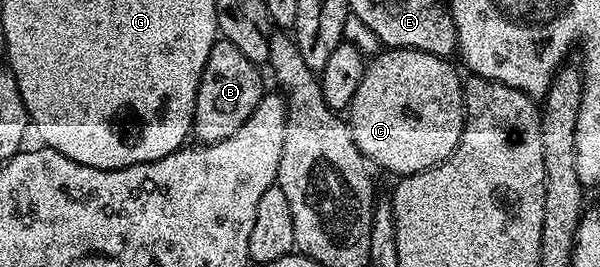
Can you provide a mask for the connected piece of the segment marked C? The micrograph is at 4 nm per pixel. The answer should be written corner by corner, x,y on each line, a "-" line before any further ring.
390,47
382,50
380,54
366,66
365,72
363,73
363,81
359,81
359,89
355,91
355,97
349,106
347,122
349,131
353,135
355,145
362,151
366,160
368,160
374,168
382,167
383,170
390,171
393,177
404,177
406,175
414,175
420,171
426,171
432,167
437,167
443,160
450,159
450,157
453,156
453,151
459,145
461,134
465,128
465,89
462,76
457,76
456,69
453,68
449,62
450,60
448,58
440,55
432,55
426,51
420,51
419,49

